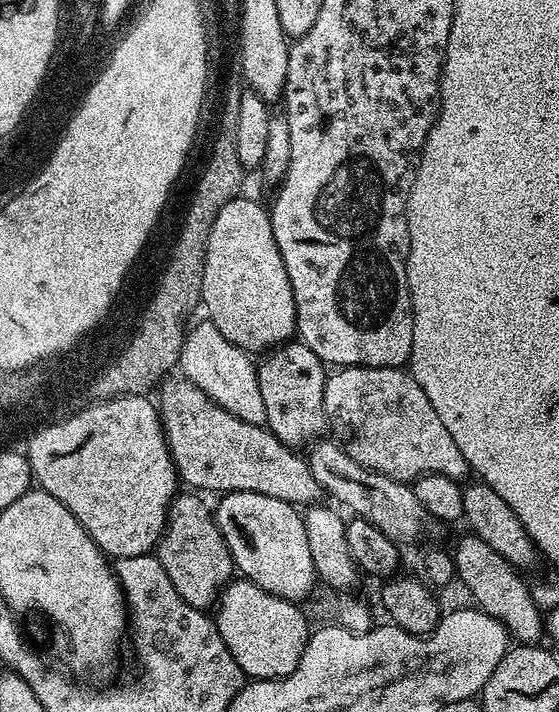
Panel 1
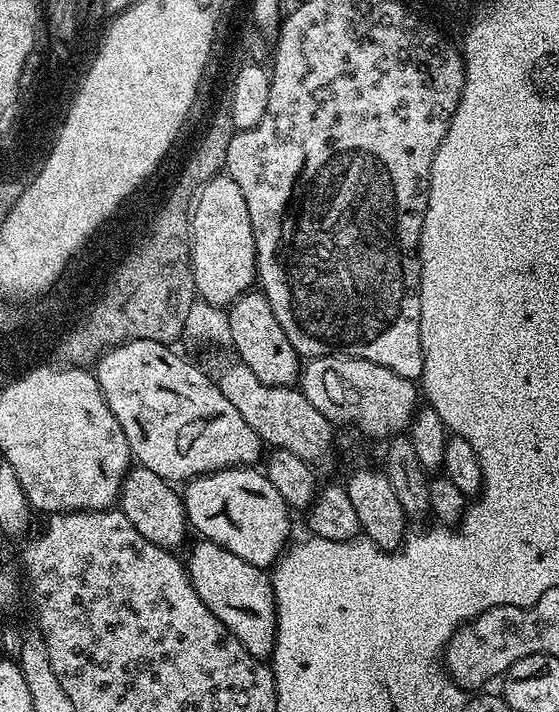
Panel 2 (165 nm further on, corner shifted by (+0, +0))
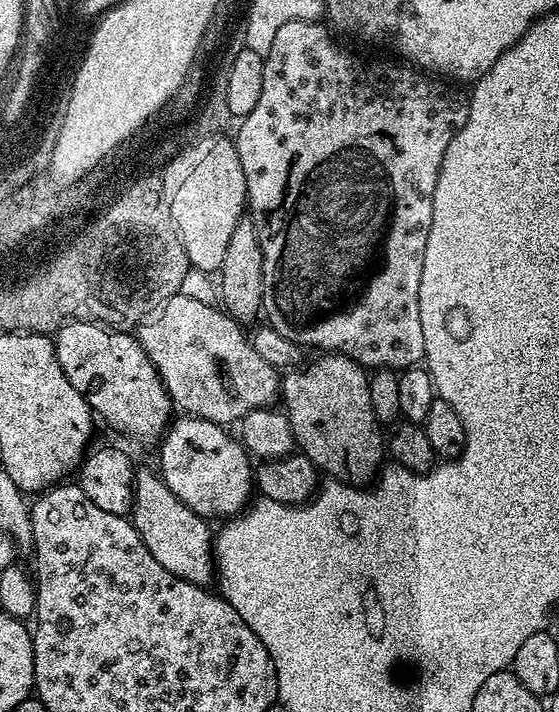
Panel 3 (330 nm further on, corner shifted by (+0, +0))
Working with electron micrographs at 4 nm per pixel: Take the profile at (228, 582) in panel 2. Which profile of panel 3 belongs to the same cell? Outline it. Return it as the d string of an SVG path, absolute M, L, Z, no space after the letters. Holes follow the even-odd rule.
M137 471L135 473L132 486L132 510L130 513L132 524L138 530L146 550L150 550L150 554L154 554L154 559L160 565L166 566L166 570L170 570L170 574L188 580L192 584L211 585L211 580L212 583L214 580L214 532L213 529L208 529L209 521L203 516L194 514L194 510L190 510L190 506L183 504L168 489L166 482L155 471L152 472Z

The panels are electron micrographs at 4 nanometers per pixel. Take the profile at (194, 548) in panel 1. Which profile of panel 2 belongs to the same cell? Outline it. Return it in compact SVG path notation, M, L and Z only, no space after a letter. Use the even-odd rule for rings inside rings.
M139 466L129 467L120 487L118 511L132 523L138 534L142 534L142 538L154 542L159 548L176 550L183 542L184 535L190 532L190 525L188 515L184 513L183 495L172 488L175 487L158 474L154 474L154 470Z

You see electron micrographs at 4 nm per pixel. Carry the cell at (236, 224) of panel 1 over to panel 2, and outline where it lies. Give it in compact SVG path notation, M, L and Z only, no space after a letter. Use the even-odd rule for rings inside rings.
M217 174L199 189L200 201L195 201L191 209L191 246L192 273L196 295L205 304L227 306L238 299L243 292L249 291L257 283L256 247L254 246L254 230L250 226L250 210L246 210L246 198L242 198L242 190L238 190L238 182L226 174Z

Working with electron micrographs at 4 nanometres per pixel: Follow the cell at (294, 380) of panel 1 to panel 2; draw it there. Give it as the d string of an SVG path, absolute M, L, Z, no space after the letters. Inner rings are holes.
M259 290L243 292L238 299L227 305L230 322L230 344L236 347L239 363L244 364L258 378L258 382L292 386L300 379L302 358L294 350L290 338L286 338L286 330L278 326L278 318L274 318L274 310L270 310L270 302Z

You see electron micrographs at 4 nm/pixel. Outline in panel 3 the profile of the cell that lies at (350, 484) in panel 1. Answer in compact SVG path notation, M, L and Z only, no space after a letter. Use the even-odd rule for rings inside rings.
M177 294L137 328L136 339L181 413L228 426L250 410L277 403L282 392L281 373L254 350L249 333L216 304Z

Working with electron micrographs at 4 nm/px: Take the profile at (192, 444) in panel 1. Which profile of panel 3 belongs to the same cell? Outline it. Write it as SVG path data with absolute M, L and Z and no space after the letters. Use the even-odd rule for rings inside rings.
M69 320L54 333L58 366L62 366L62 374L70 378L70 386L86 398L97 417L100 416L116 432L125 432L136 440L159 441L170 427L174 416L174 405L156 367L144 352L140 341L128 330L113 330L99 322L91 320Z

